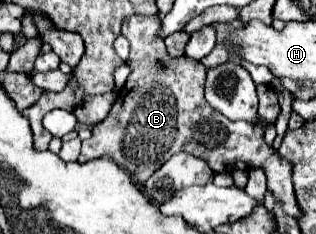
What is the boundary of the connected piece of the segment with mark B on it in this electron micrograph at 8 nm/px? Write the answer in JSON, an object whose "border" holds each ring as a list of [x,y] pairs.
{"border":[[[156,16],[124,18],[122,34],[130,42],[132,74],[118,92],[110,114],[92,126],[92,136],[82,142],[82,154],[78,160],[86,162],[106,154],[118,166],[126,168],[140,186],[178,152],[202,158],[214,172],[262,168],[274,202],[282,204],[284,214],[296,218],[300,210],[292,190],[292,162],[264,142],[260,126],[232,122],[206,102],[204,64],[190,58],[170,58],[164,42],[156,38],[158,26],[160,20]]]}

